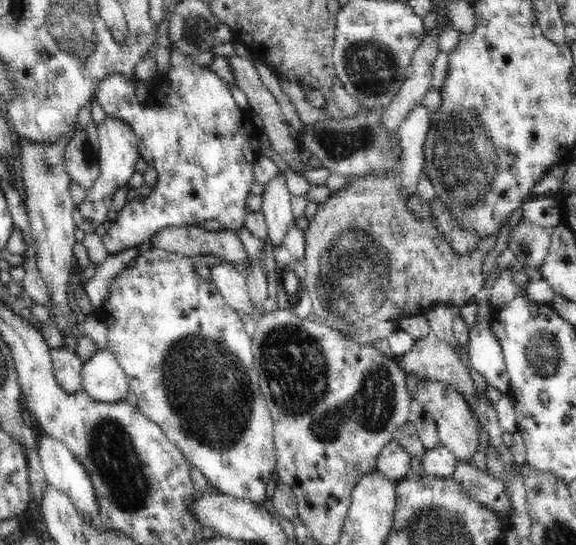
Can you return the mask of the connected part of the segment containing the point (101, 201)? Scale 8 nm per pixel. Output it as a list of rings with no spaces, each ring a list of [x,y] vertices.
[[[107,116],[102,123],[98,124],[98,141],[100,148],[98,177],[86,191],[85,200],[73,209],[76,228],[85,233],[95,232],[99,225],[108,224],[107,215],[111,211],[114,195],[118,189],[126,187],[125,185],[135,172],[135,163],[140,157],[133,129],[125,121],[115,118],[115,116]]]

